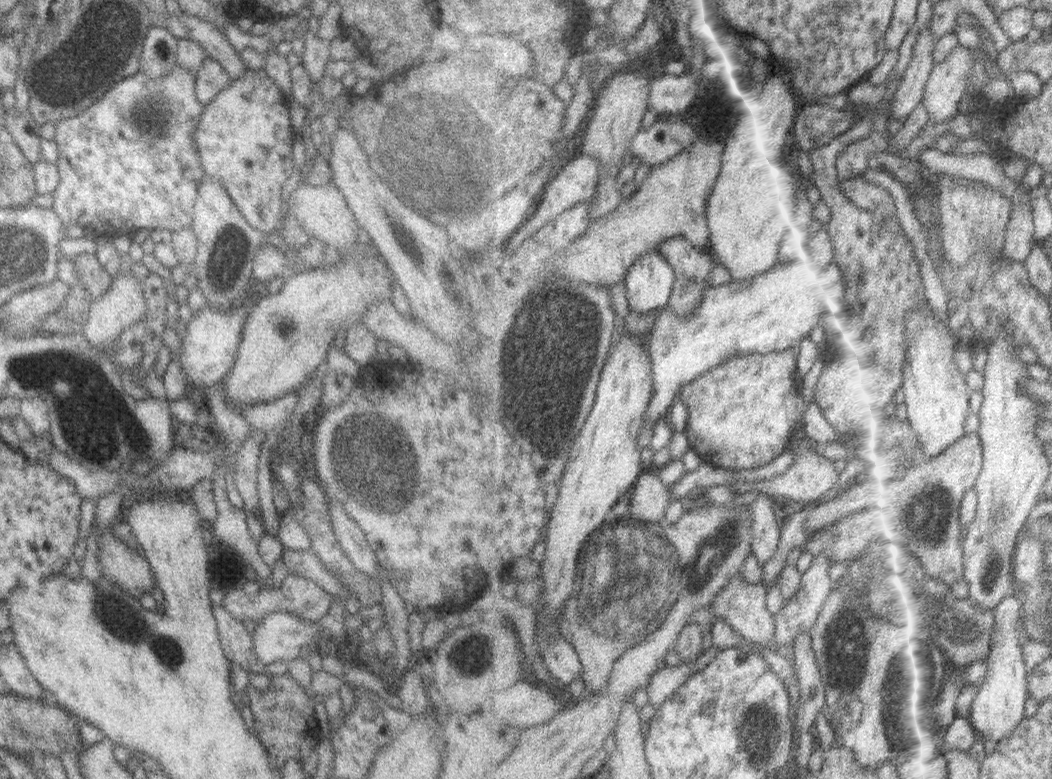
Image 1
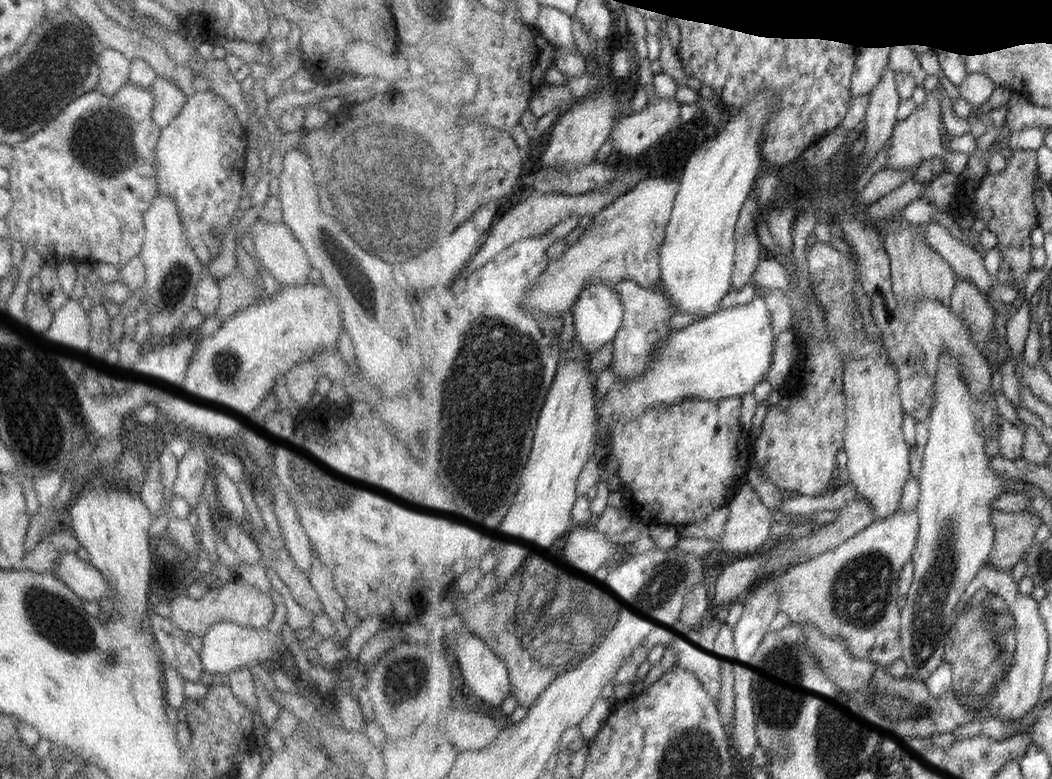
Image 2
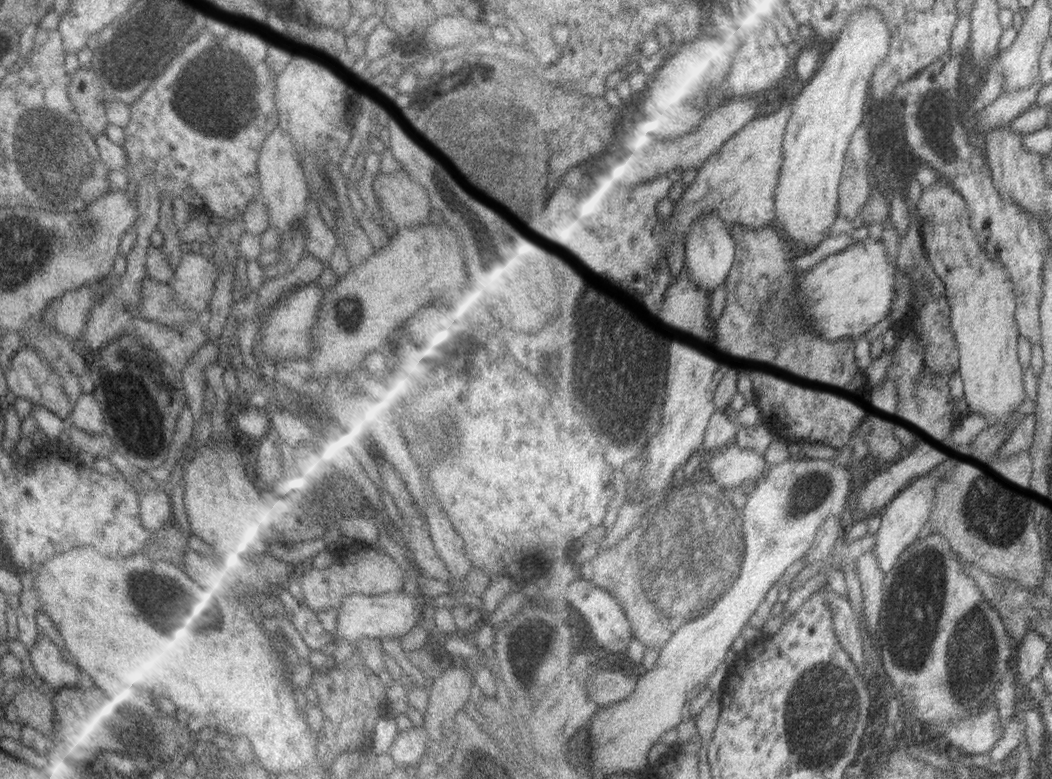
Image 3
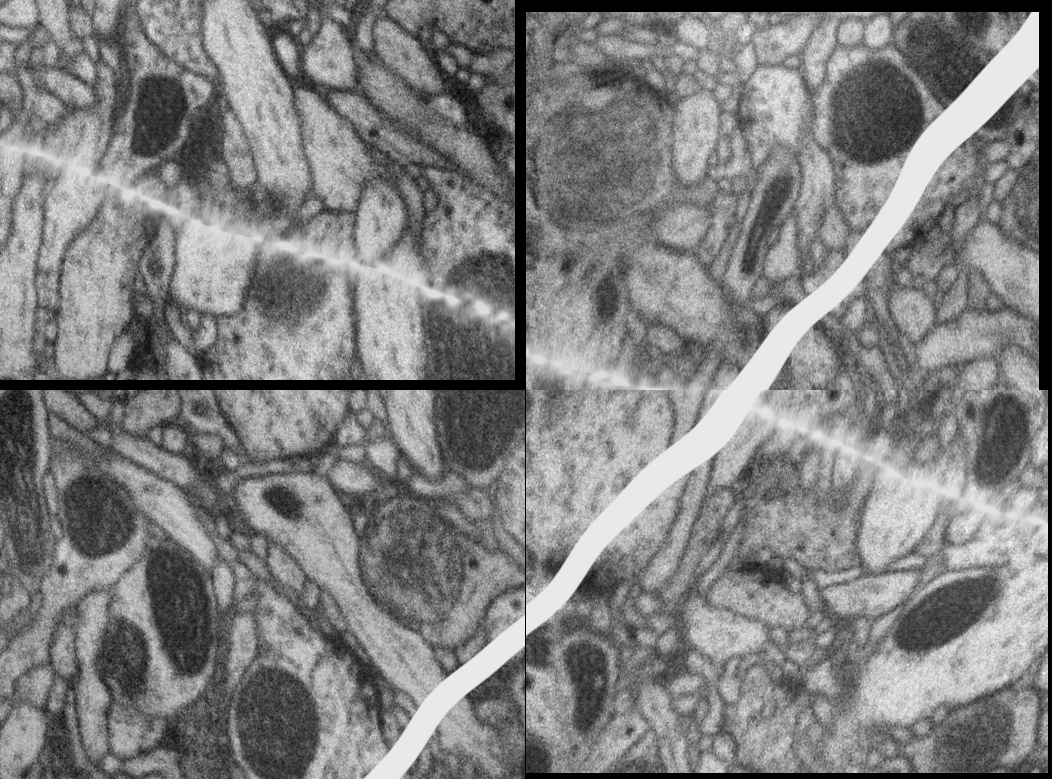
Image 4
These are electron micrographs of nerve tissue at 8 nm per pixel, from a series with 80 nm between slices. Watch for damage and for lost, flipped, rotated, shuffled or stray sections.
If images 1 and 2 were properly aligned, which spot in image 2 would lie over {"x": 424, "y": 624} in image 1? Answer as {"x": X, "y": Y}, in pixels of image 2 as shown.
{"x": 364, "y": 636}

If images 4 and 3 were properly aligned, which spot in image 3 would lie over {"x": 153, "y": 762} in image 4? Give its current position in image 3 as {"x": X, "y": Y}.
{"x": 945, "y": 755}

